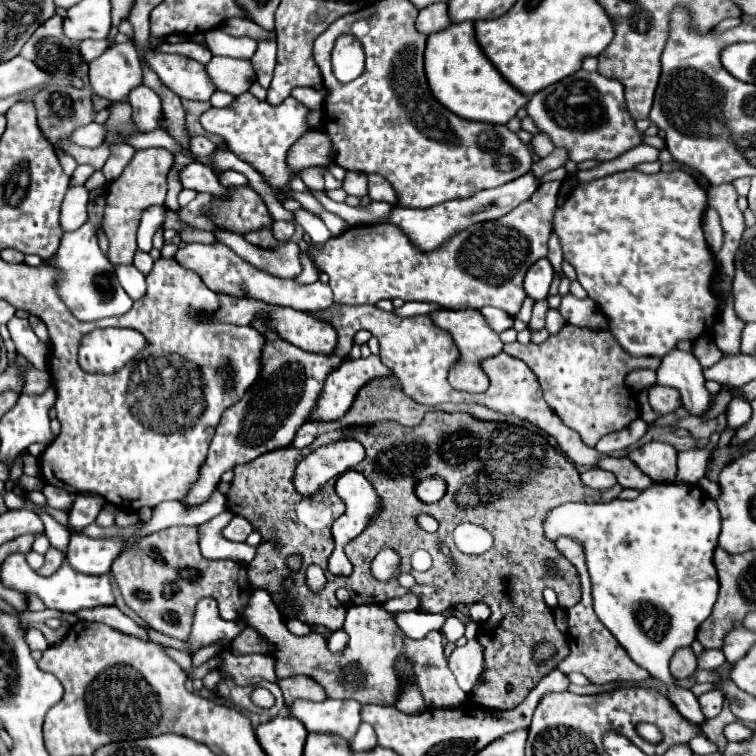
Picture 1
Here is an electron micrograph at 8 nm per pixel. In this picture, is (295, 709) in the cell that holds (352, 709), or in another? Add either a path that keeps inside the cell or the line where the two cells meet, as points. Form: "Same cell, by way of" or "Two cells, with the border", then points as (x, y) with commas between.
Same cell, by way of (344, 721)

